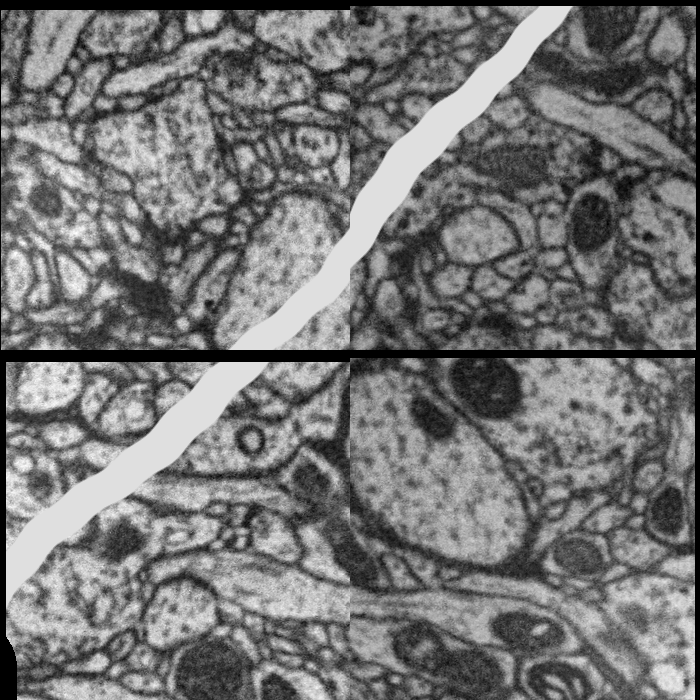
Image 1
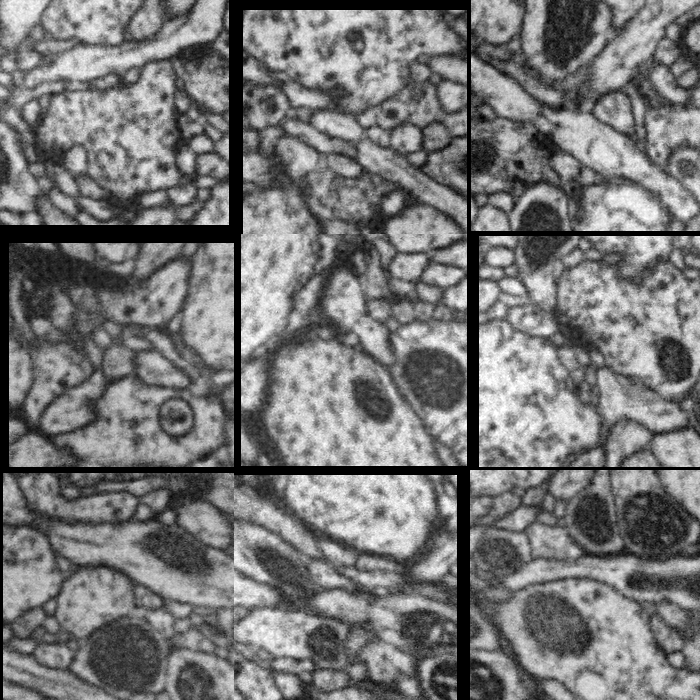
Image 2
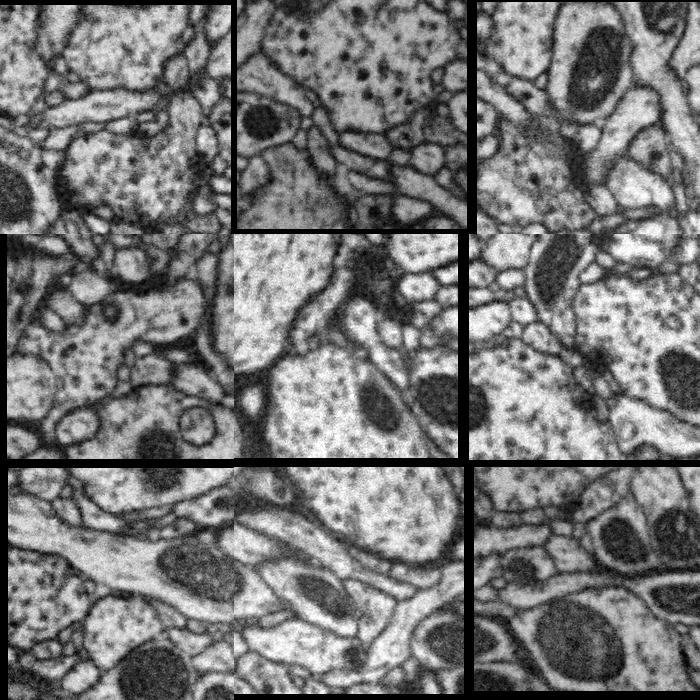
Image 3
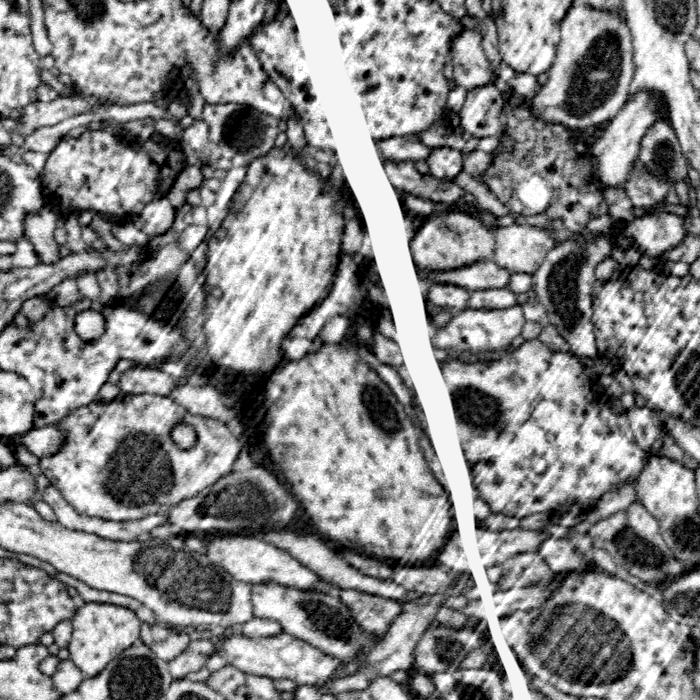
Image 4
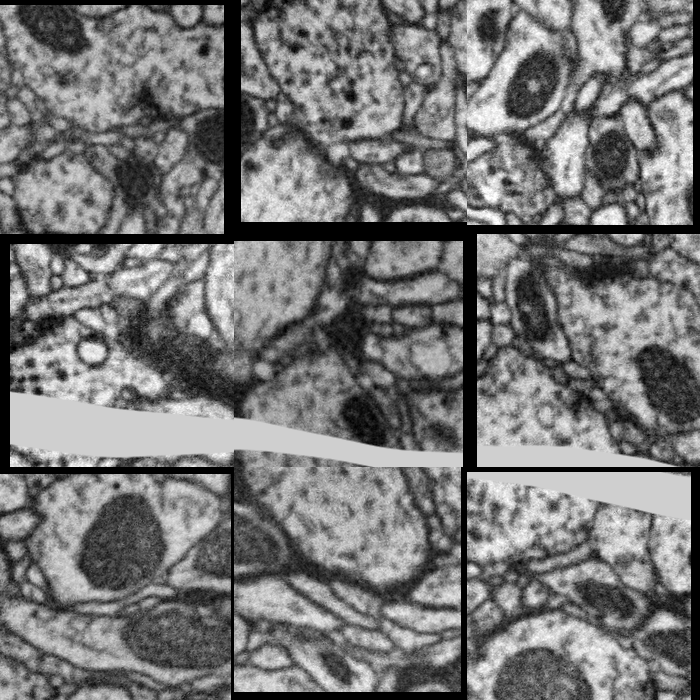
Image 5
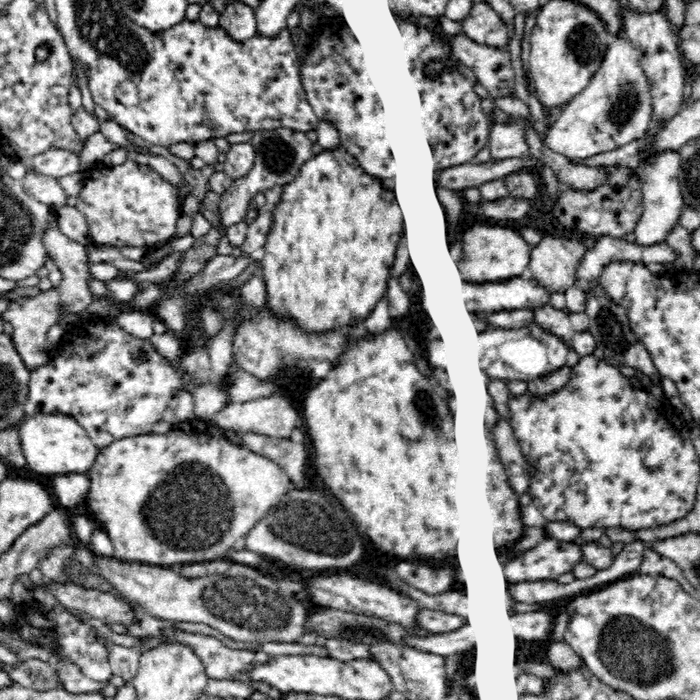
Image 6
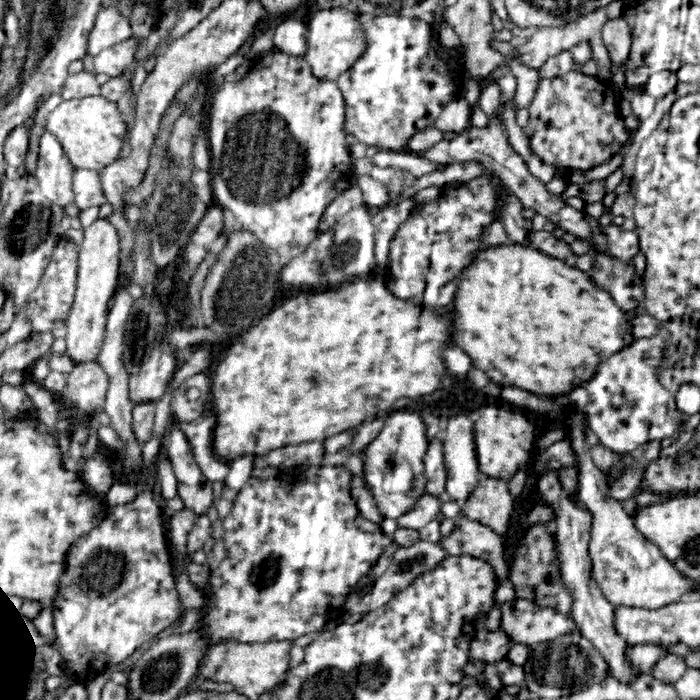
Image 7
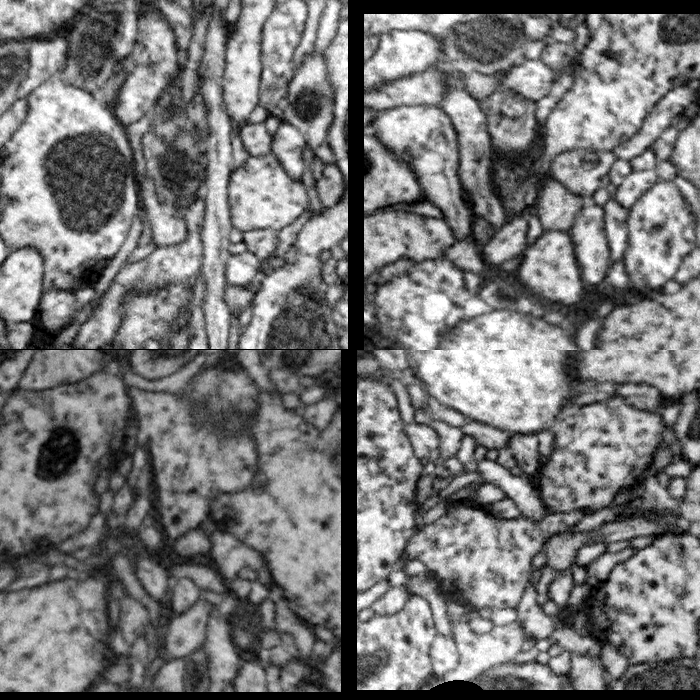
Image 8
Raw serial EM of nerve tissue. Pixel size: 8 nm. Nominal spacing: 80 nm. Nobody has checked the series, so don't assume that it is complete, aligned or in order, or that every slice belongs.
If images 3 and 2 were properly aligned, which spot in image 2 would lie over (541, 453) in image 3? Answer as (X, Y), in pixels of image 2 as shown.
(526, 433)

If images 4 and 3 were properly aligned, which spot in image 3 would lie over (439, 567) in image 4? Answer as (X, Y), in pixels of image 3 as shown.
(438, 560)

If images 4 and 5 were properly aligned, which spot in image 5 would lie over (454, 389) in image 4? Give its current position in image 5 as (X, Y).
(418, 415)

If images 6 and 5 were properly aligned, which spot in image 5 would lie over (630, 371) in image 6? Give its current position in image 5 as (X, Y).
(549, 364)

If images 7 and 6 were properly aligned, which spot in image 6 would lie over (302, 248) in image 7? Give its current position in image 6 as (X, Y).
(273, 469)

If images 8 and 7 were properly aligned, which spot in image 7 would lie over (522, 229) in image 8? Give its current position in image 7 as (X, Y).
(528, 476)

